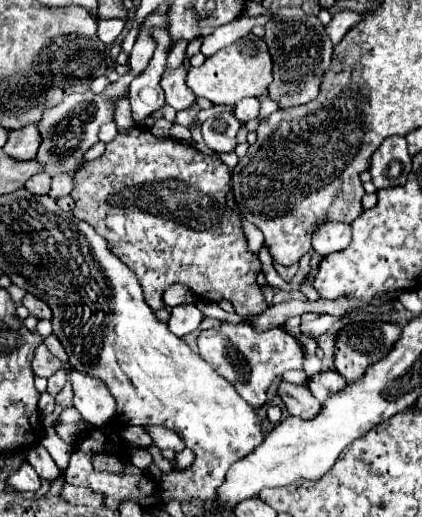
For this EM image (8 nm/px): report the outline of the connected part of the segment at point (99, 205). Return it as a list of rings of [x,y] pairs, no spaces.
[[[132,129],[128,135],[118,133],[114,141],[106,143],[102,157],[88,161],[76,173],[70,195],[76,201],[74,217],[92,225],[104,239],[108,231],[108,249],[136,273],[150,309],[162,309],[164,291],[182,283],[202,301],[228,299],[238,315],[258,315],[268,309],[256,283],[262,263],[256,253],[248,251],[240,213],[226,203],[228,193],[230,169],[218,157],[206,155],[184,141],[156,139],[150,131]]]

